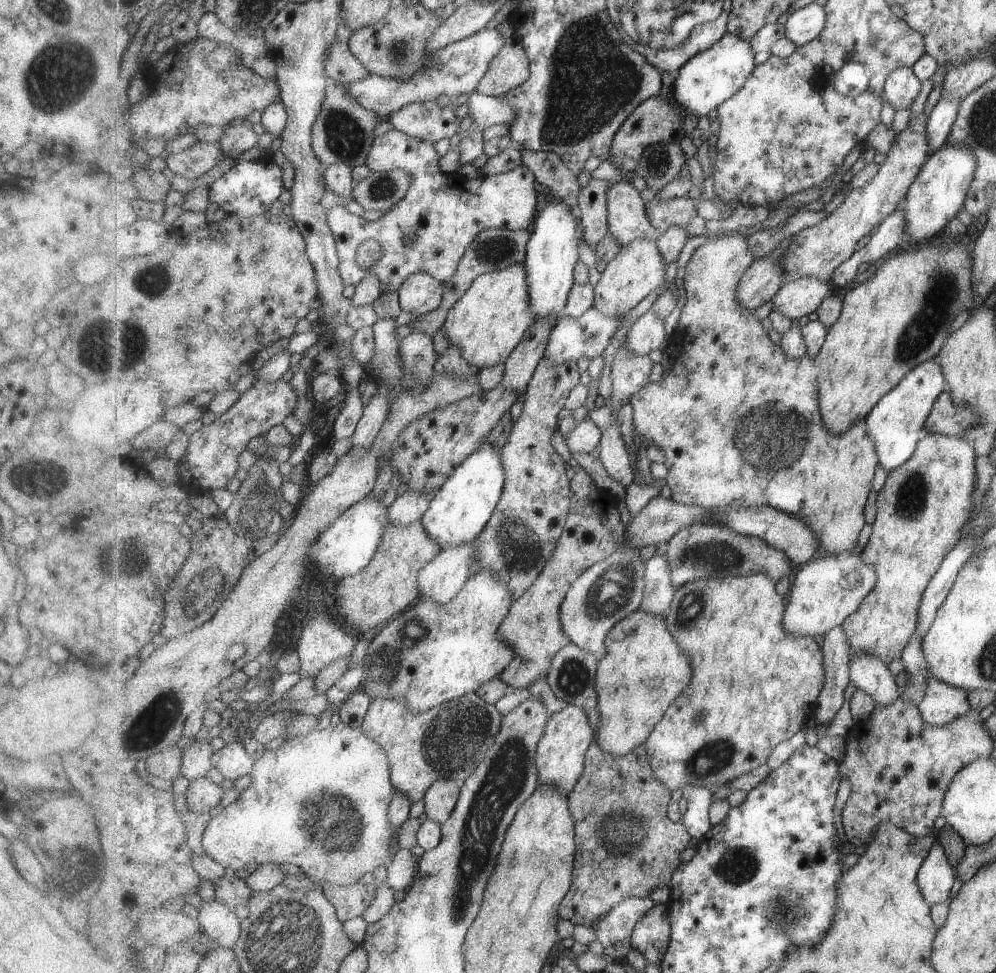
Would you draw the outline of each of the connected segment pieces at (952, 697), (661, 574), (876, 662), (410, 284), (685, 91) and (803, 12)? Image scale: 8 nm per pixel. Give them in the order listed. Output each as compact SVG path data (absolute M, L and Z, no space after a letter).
M931 676L927 694L919 704L925 722L940 727L965 716L971 710L968 692Z
M661 555L652 556L647 561L644 579L646 587L640 610L665 617L670 611L677 590L672 583L669 558Z
M867 653L853 654L850 662L850 682L855 688L861 689L875 699L877 705L884 707L891 706L902 695L901 686L896 681L896 676L891 674L887 663L875 655L868 655Z
M412 274L398 290L402 310L411 312L416 318L432 313L444 300L444 285L433 275Z
M727 33L711 48L691 57L678 70L678 77L673 83L675 103L683 113L707 116L744 88L756 66L756 54L751 42Z
M812 2L787 16L786 37L797 46L803 46L820 36L827 21L827 11Z

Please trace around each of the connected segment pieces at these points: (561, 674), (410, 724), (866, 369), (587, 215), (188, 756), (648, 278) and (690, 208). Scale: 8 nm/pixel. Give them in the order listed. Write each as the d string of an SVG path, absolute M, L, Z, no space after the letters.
M571 642L552 660L547 682L557 698L585 711L598 708L595 688L596 672L601 658Z
M477 693L466 694L422 713L411 710L404 701L379 698L372 701L361 727L370 739L384 746L391 764L393 786L414 803L424 800L429 788L437 781L457 778L463 772L465 778L469 778L495 744L503 717L493 704L485 702Z
M909 245L907 252L899 252L893 254L879 263L879 268L873 275L863 284L858 284L857 288L851 289L847 296L844 296L844 307L839 317L839 320L830 328L824 345L821 347L820 353L815 358L820 366L820 376L818 378L820 386L820 411L824 420L825 426L829 426L829 430L834 435L842 435L851 432L853 425L857 421L867 418L868 414L872 412L877 403L886 395L889 394L896 386L905 380L905 377L917 368L921 363L927 362L935 358L941 349L944 348L945 341L951 335L952 324L955 318L963 309L973 310L977 306L977 298L973 290L972 274L973 274L973 260L969 258L967 250L963 246L953 246L947 250L939 250L939 248L927 248L923 252L919 252L917 245Z
M591 179L579 195L583 240L596 248L609 235L608 192L613 181Z
M194 739L192 743L181 751L179 773L189 782L205 774L213 766L213 748L207 739Z
M637 239L624 246L612 261L606 263L601 280L596 284L595 306L607 316L623 317L635 308L649 292L665 284L667 263L655 241Z
M655 196L646 202L646 207L652 223L664 233L673 225L687 228L697 215L701 215L699 203L699 200L689 197L663 200Z

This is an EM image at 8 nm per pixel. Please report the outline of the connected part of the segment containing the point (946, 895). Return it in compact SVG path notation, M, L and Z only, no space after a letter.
M937 842L918 873L918 885L929 904L949 902L957 878L956 868L948 859L944 846Z

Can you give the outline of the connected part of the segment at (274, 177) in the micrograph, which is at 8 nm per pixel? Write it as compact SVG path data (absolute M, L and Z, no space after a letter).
M265 160L239 161L231 170L211 185L210 202L215 202L225 210L227 215L251 218L264 215L277 200L287 199L283 186L283 170L272 162Z

